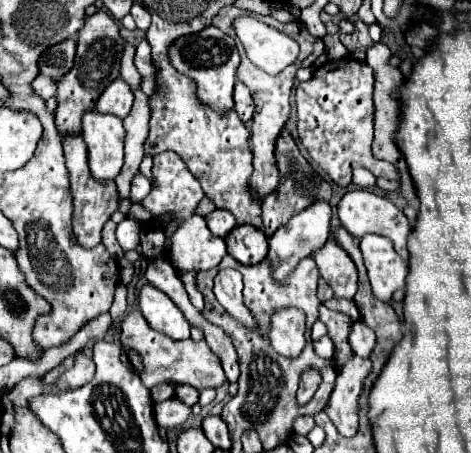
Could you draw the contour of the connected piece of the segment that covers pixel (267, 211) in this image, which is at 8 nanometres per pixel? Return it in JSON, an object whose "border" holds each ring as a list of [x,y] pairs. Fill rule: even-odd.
{"border":[[[286,128],[282,130],[280,138],[276,138],[276,166],[278,166],[278,172],[280,172],[280,186],[272,194],[268,194],[264,198],[264,204],[262,204],[262,208],[264,208],[262,230],[268,238],[282,224],[286,224],[292,216],[296,216],[300,210],[306,210],[306,206],[310,206],[312,202],[318,202],[318,200],[328,202],[330,196],[332,196],[330,184],[318,172],[314,172],[314,168],[306,162],[306,158],[300,154],[294,138],[288,134]]]}

